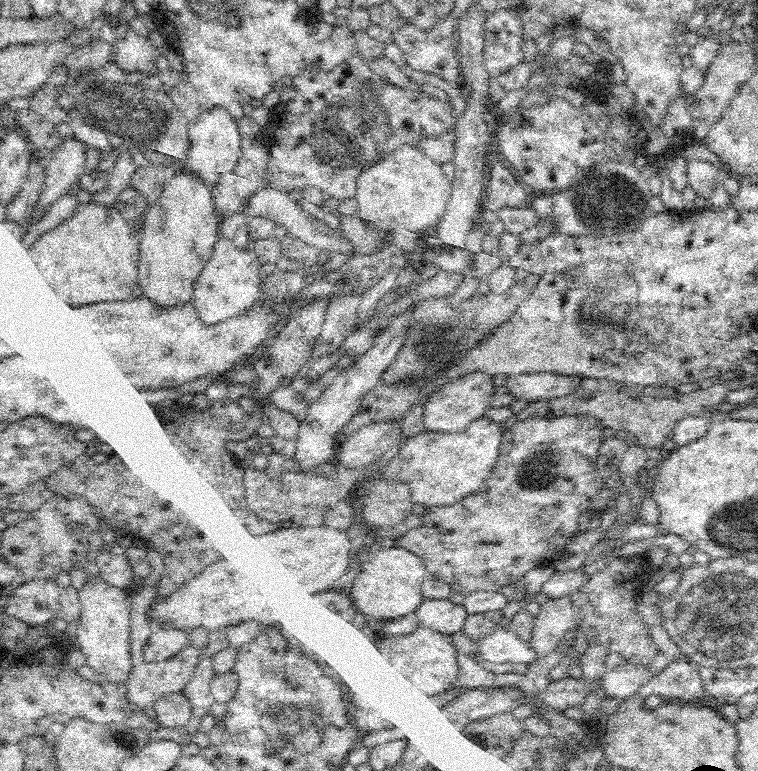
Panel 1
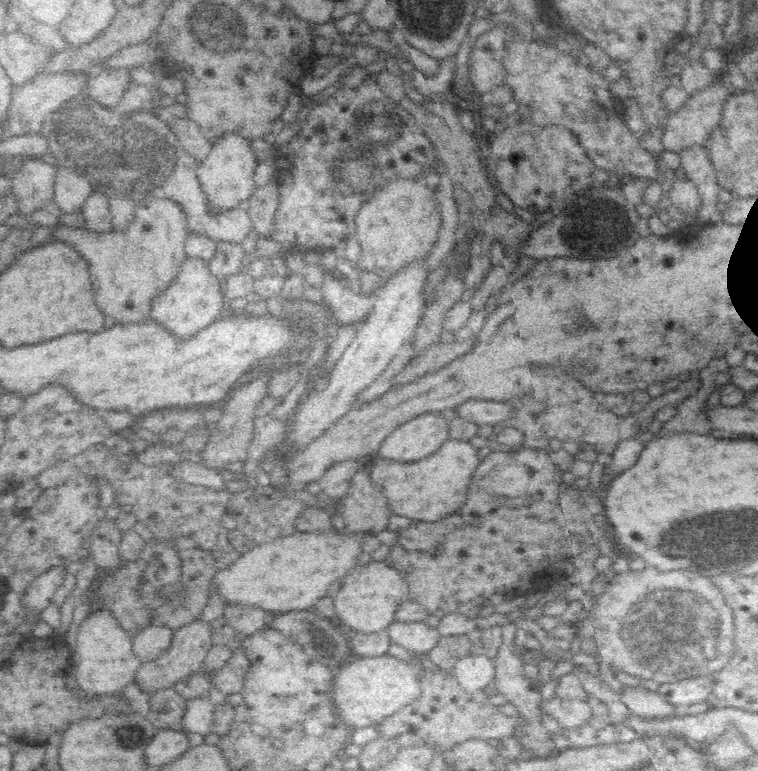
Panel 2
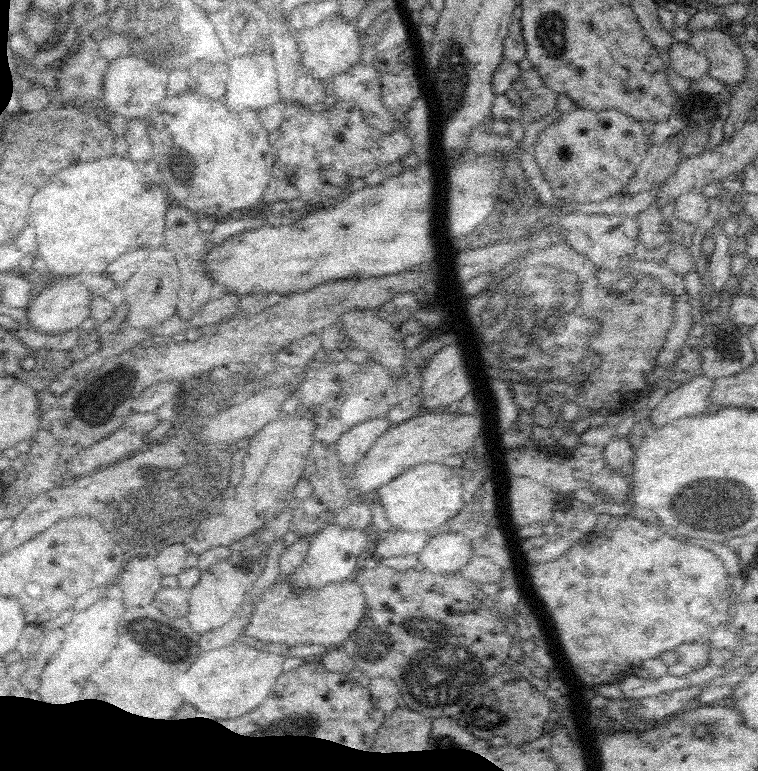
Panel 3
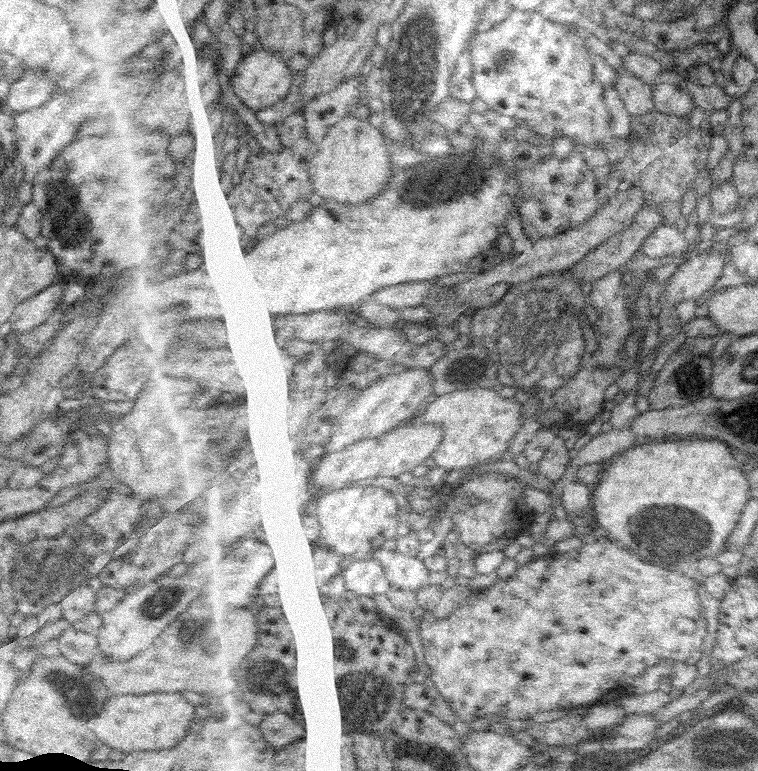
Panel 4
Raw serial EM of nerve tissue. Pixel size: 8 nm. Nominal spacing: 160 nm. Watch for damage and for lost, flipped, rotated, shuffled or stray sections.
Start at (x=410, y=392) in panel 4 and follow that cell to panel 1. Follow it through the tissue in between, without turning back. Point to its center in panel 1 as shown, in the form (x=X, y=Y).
(x=454, y=406)

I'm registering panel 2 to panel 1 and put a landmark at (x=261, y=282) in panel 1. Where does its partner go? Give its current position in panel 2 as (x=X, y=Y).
(x=226, y=309)

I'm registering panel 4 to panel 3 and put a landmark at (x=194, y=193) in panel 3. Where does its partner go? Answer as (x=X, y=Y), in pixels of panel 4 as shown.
(x=77, y=255)

